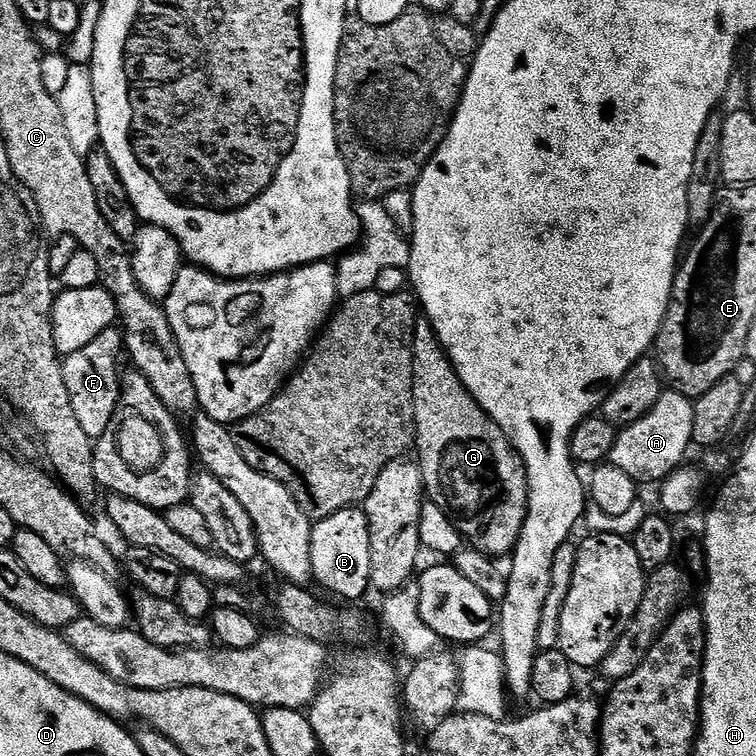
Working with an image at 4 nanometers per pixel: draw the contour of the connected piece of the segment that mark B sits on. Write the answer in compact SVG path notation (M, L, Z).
M363 507L338 510L338 514L330 514L330 518L313 523L310 562L313 581L334 595L344 600L356 600L370 592L370 526Z

